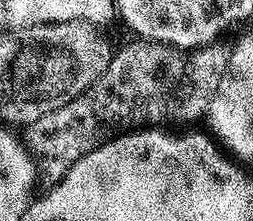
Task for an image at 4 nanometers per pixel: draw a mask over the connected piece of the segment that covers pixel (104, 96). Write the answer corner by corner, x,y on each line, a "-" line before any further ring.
143,38
131,39
131,44
126,44
122,49
115,51
110,58
110,65
108,70
104,70
104,74
100,74
100,78
96,78
96,82
92,82
89,88
84,92
71,95
65,102
59,103
57,106
51,107
49,110
43,111
34,120
29,121
25,125
26,127
26,138
24,137
24,147
30,155
30,159
34,161
36,165
37,175
46,183
46,186
53,186
59,184
64,178
64,174
68,171
73,164
80,158
84,158
84,154
88,154
92,150
96,150
100,145
106,143
107,140
113,140
115,136
121,136
127,132
135,130
150,129
158,130
163,126
170,126
166,124
190,124
186,126
194,126
198,119
207,115
210,99
214,96
216,86
220,82
223,72
226,70
226,61
228,59
228,48
227,45
222,45
222,42
213,42
205,46
193,49
187,55
183,49
174,48
171,44
161,44
157,40
146,40

